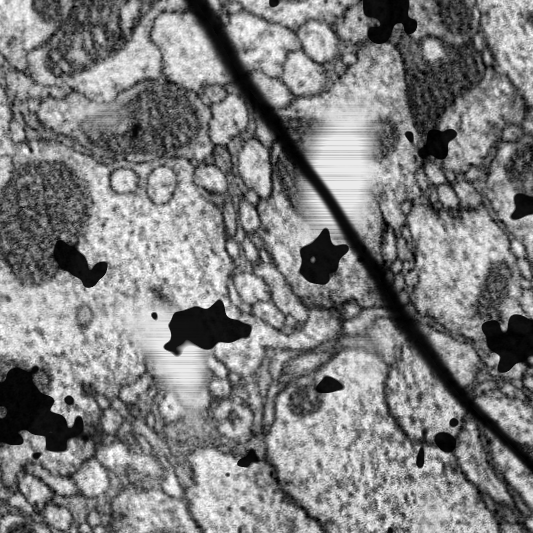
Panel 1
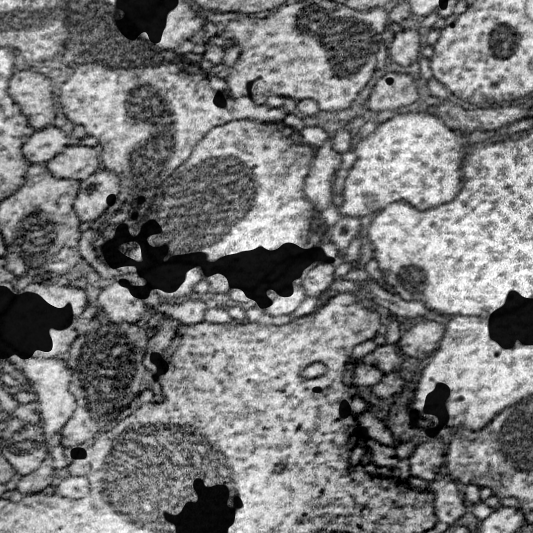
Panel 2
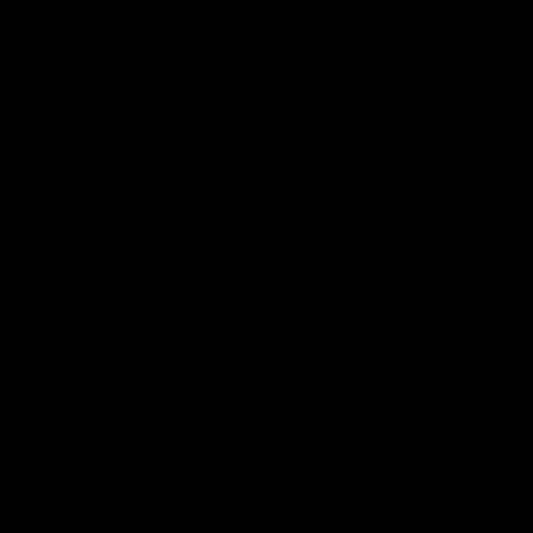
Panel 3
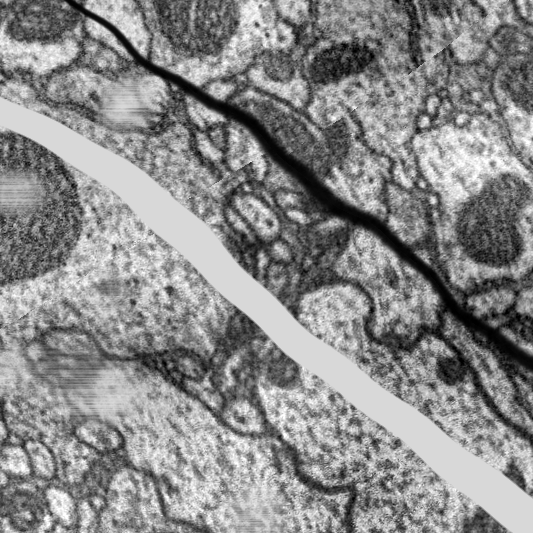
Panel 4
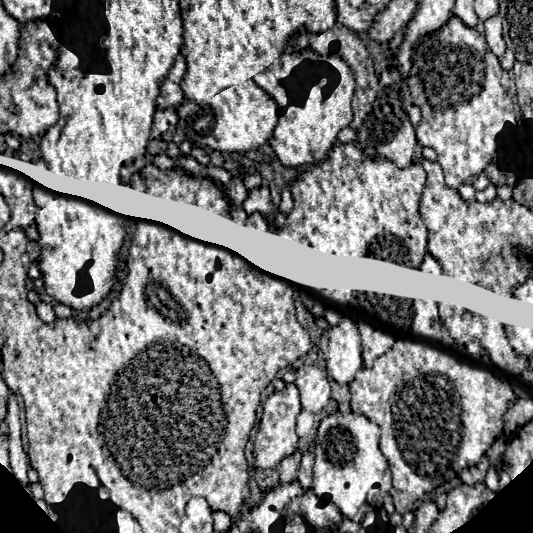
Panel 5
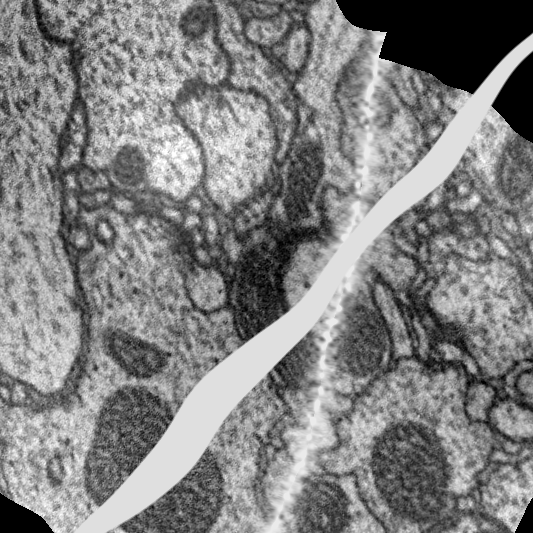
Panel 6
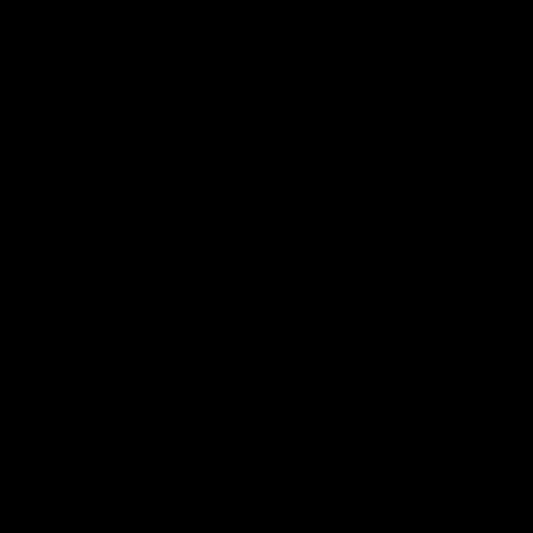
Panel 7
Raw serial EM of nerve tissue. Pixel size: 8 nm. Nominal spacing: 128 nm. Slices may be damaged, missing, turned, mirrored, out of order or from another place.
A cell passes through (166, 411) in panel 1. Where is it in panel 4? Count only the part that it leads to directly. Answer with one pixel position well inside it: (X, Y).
(205, 388)

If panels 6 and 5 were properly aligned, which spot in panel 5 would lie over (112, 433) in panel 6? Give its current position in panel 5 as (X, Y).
(143, 384)

